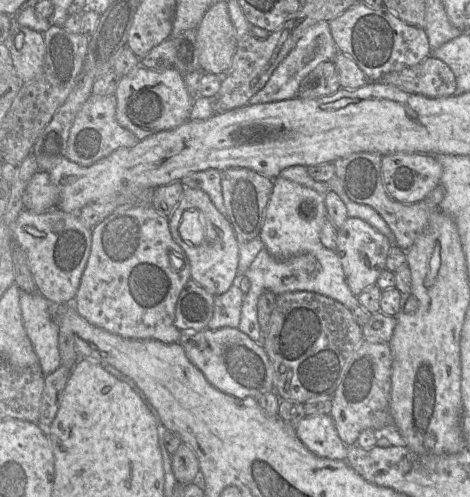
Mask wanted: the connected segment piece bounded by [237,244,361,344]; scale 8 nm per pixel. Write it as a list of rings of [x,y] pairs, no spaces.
[[[317,244],[311,250],[291,257],[287,260],[277,260],[263,248],[257,254],[245,273],[250,281],[249,291],[244,294],[238,329],[248,335],[253,341],[261,344],[261,328],[258,322],[257,302],[262,292],[269,290],[275,295],[294,291],[309,291],[327,296],[346,306],[350,311],[361,306],[346,281],[344,271],[335,251]]]

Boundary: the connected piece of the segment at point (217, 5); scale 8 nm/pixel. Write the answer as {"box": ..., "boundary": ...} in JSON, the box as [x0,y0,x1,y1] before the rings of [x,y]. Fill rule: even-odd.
{"box":[196,1,237,76],"boundary":[[[214,1],[196,29],[200,70],[219,76],[231,66],[237,37],[227,2]]]}

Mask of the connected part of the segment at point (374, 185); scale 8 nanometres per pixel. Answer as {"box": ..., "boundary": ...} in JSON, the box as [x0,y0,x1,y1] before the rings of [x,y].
{"box":[333,152,438,251],"boundary":[[[358,152],[348,157],[338,159],[333,164],[335,166],[335,175],[340,179],[347,196],[356,203],[372,207],[377,211],[389,226],[395,237],[395,245],[404,251],[410,249],[416,238],[424,230],[428,220],[434,210],[438,207],[430,207],[424,201],[413,204],[405,204],[394,200],[387,192],[382,174],[381,174],[382,155],[370,152]]]}

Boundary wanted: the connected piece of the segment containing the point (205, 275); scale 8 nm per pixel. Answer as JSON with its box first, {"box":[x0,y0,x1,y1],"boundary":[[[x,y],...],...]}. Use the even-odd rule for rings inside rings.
{"box":[169,188,239,296],"boundary":[[[193,188],[184,189],[181,199],[169,216],[169,230],[173,240],[182,248],[189,260],[193,281],[213,296],[226,292],[233,285],[239,261],[239,242],[228,218],[216,209],[205,192]],[[186,210],[198,210],[202,215],[204,238],[198,246],[188,245],[180,236],[180,220]]]}

